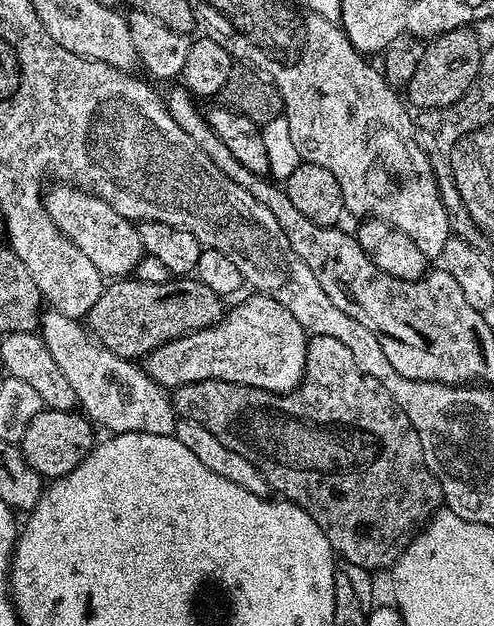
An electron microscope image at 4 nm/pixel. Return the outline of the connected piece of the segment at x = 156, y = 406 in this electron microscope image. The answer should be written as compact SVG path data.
M53 311L41 314L40 336L52 353L56 367L60 367L64 379L68 379L68 387L72 387L74 400L80 406L81 412L95 426L103 425L110 429L106 431L111 434L173 434L176 414L171 398L147 375L141 364L99 345L81 320Z

